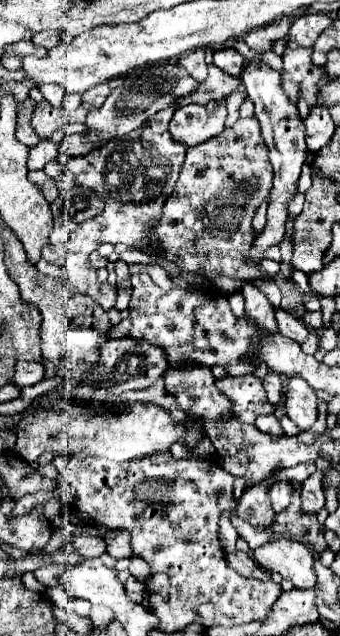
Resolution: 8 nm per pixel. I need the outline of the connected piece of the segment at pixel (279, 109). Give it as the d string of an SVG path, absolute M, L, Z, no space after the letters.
M248 63L242 71L242 83L248 91L250 101L256 107L256 117L260 121L262 139L268 147L268 159L274 167L274 187L270 189L270 199L268 199L268 221L264 229L258 233L254 245L250 247L250 253L246 255L248 261L260 265L260 261L264 259L264 251L272 245L278 245L284 237L284 225L288 219L288 203L298 193L298 179L300 179L300 171L302 171L308 149L304 143L304 123L298 119L296 105L288 103L288 95L284 95L280 87L280 73L266 65Z

